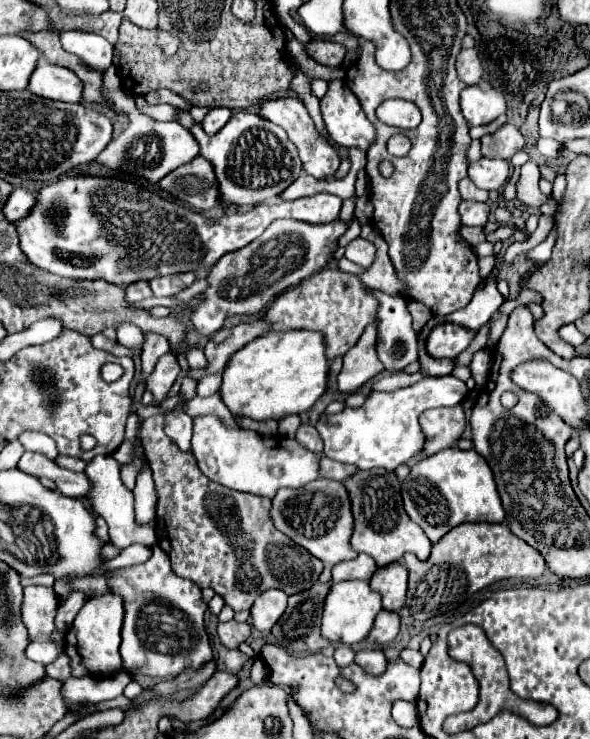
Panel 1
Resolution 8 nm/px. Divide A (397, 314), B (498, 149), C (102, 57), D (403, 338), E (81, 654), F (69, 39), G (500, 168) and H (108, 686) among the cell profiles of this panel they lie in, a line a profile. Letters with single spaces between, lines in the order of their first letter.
A D
B
C F
E
G
H

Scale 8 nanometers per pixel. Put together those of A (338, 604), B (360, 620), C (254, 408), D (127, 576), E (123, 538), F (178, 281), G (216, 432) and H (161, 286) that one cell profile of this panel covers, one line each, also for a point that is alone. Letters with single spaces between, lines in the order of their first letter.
A B
C
D
E
F H
G

